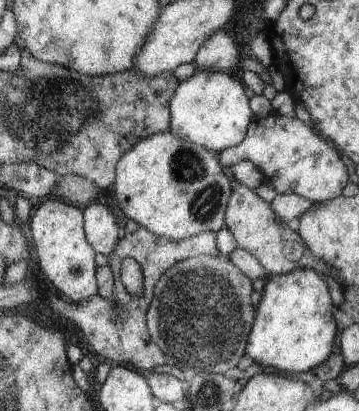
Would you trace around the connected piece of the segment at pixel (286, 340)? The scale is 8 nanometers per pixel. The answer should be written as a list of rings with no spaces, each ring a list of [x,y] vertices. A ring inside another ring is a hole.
[[[305,269],[268,276],[261,296],[245,353],[254,363],[284,373],[307,372],[322,365],[334,349],[339,328],[332,315],[333,301],[326,279]]]

